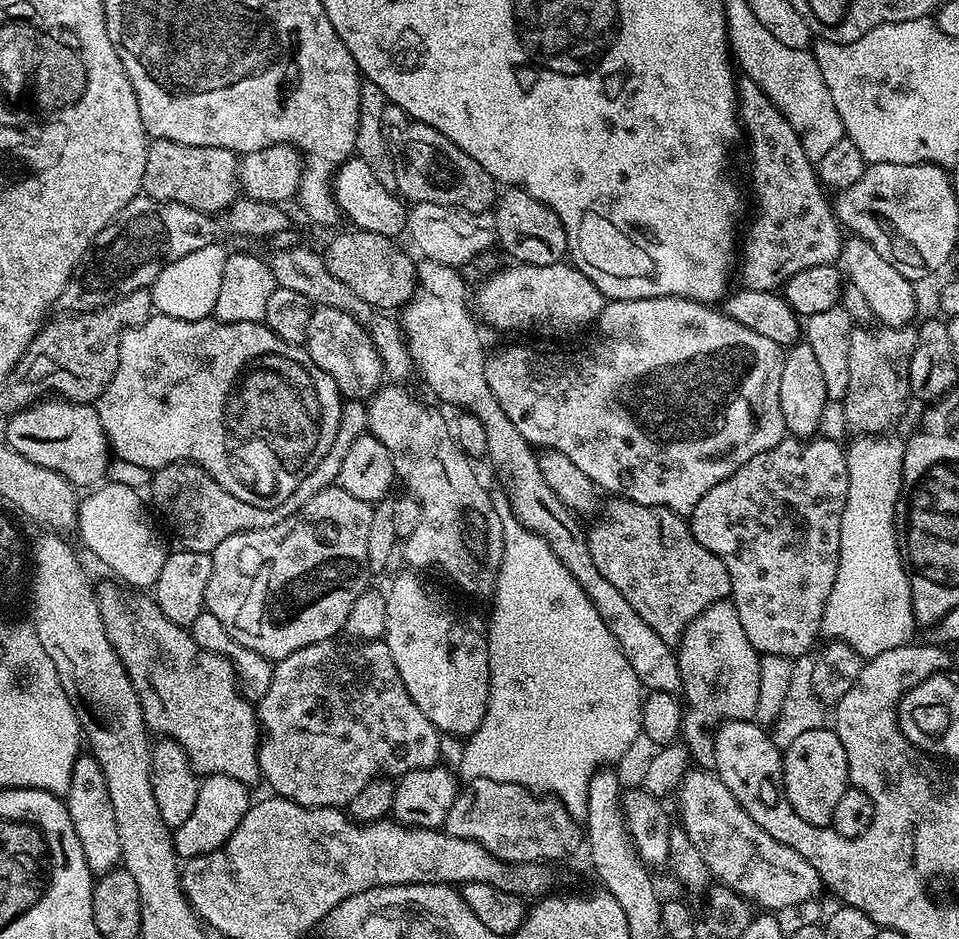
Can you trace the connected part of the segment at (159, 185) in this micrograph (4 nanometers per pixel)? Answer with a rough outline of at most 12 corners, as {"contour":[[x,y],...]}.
{"contour":[[153,139],[142,192],[219,214],[237,153]]}

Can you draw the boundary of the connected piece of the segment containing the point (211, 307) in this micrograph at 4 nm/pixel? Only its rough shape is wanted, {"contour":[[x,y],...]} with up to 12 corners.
{"contour":[[213,242],[170,262],[153,309],[179,320],[216,311],[229,253]]}

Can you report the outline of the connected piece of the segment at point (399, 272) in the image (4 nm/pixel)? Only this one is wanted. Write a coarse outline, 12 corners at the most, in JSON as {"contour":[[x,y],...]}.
{"contour":[[351,230],[326,270],[376,310],[414,291],[414,264],[382,234]]}

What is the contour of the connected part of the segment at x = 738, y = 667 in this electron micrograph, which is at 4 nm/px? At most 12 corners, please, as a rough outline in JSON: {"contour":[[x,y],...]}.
{"contour":[[731,599],[678,641],[687,707],[752,720],[760,657]]}

